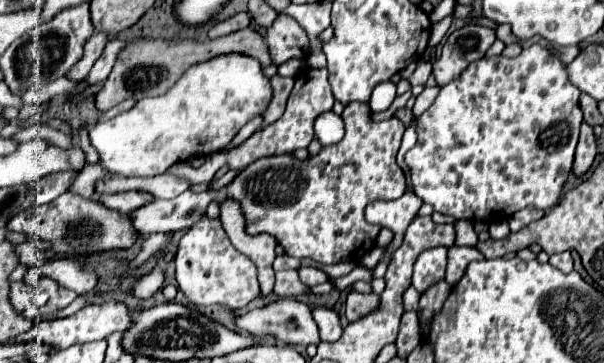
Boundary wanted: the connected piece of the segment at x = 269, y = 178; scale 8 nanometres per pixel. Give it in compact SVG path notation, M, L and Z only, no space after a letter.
M365 102L347 104L341 116L345 122L345 138L333 146L327 146L317 156L303 162L293 162L289 154L259 158L259 162L253 162L247 168L243 168L241 174L229 186L221 190L201 192L201 194L193 194L187 190L171 200L153 200L147 206L133 210L129 214L133 228L145 236L153 232L187 230L203 216L211 200L221 202L223 198L235 198L241 202L241 210L247 222L247 232L273 234L289 256L295 256L295 258L307 256L321 264L335 264L343 260L359 261L375 246L376 237L381 230L381 226L370 224L365 220L365 207L375 200L395 200L405 192L405 174L395 160L397 150L401 146L403 132L405 132L405 124L397 116L391 116L383 122L375 122L371 118L371 108Z

